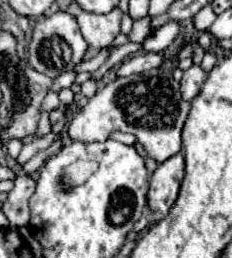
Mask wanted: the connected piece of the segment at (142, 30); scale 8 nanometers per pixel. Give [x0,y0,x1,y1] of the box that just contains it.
[128,17,152,43]

